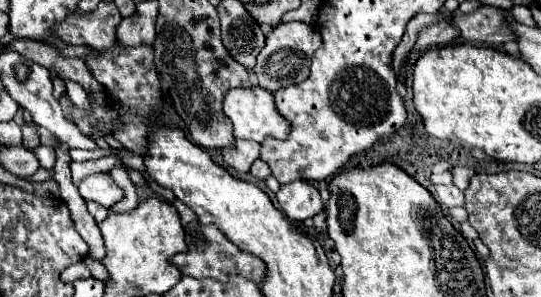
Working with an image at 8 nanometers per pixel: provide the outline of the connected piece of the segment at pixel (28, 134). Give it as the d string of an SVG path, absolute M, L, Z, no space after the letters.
M31 123L31 125L23 125L23 147L27 147L29 151L37 149L41 143L39 143L39 135L37 135L37 125Z

